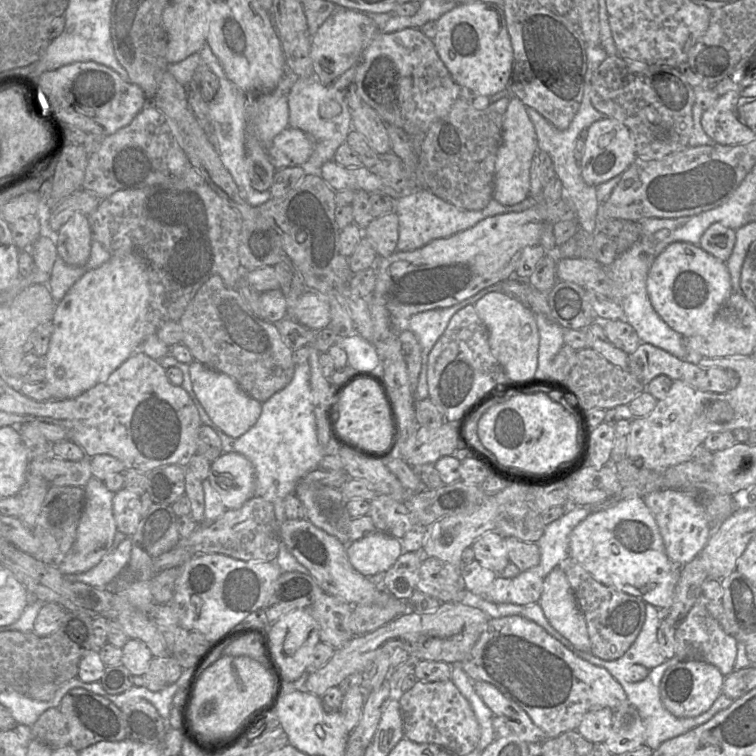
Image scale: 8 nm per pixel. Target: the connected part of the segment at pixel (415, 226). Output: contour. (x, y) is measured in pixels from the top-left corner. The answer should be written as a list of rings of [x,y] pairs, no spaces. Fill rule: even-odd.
[[[426,188],[408,190],[395,200],[395,212],[399,220],[397,250],[416,250],[432,240],[446,238],[469,229],[485,218],[509,212],[521,212],[537,203],[538,198],[531,195],[528,195],[522,202],[511,206],[502,205],[492,198],[490,203],[481,210],[464,210],[442,200]]]

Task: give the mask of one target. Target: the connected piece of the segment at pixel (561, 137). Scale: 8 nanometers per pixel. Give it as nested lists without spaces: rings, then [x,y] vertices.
[[[587,45],[587,70],[585,74],[585,87],[582,101],[579,109],[573,118],[571,124],[566,130],[555,128],[547,119],[545,119],[538,111],[531,107],[527,107],[527,114],[531,119],[538,138],[538,148],[544,150],[551,157],[554,164],[556,176],[561,180],[563,188],[566,192],[566,199],[572,205],[576,214],[579,228],[588,234],[593,234],[595,229],[595,221],[599,202],[596,198],[596,187],[587,185],[580,171],[579,162],[575,158],[576,141],[583,131],[605,117],[601,112],[596,110],[591,103],[591,79],[598,66],[608,57],[605,50],[600,45]]]

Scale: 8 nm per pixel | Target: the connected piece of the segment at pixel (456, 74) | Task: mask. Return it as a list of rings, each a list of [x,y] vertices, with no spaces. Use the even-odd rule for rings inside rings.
[[[460,3],[437,21],[437,33],[433,39],[436,50],[453,80],[472,92],[490,97],[507,88],[512,76],[514,52],[507,29],[503,7],[496,3]]]

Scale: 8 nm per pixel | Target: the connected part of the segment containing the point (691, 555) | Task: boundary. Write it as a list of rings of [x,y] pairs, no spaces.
[[[676,489],[651,491],[643,496],[643,501],[656,521],[669,559],[679,568],[692,561],[704,548],[712,532],[703,508],[689,494]]]

